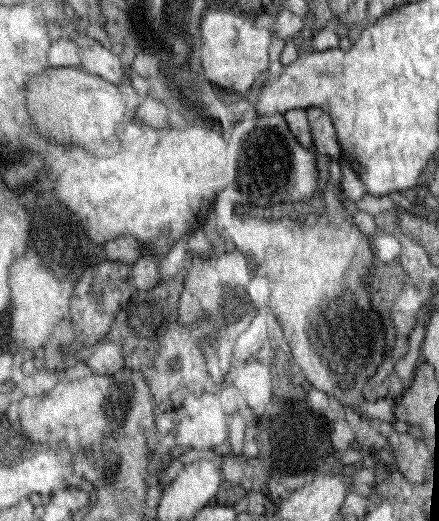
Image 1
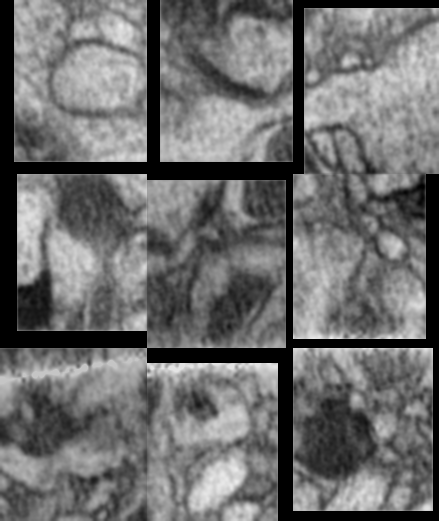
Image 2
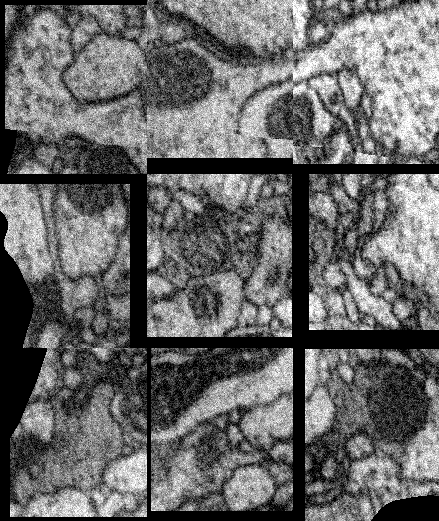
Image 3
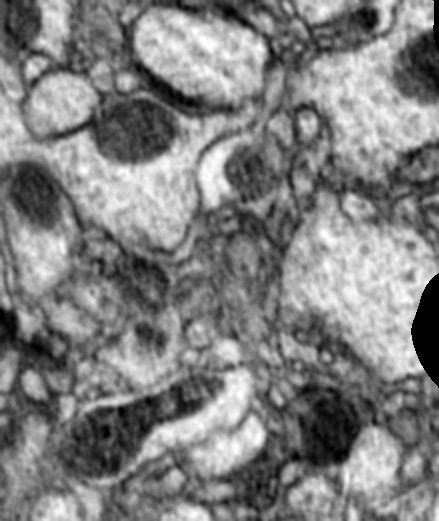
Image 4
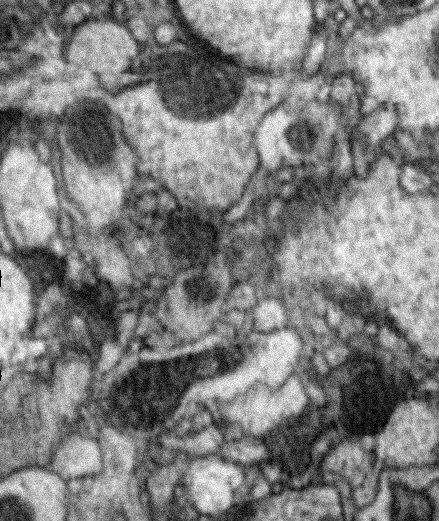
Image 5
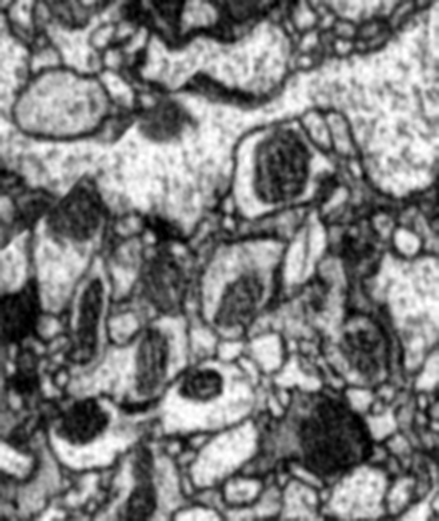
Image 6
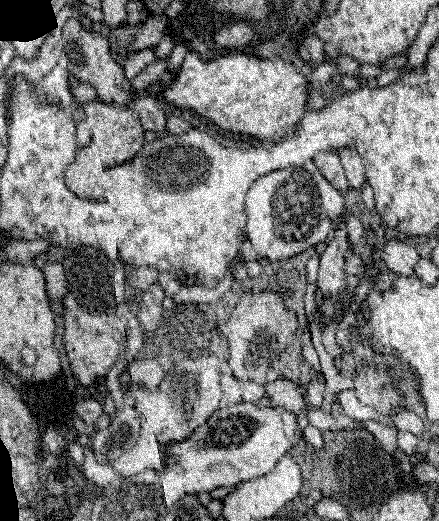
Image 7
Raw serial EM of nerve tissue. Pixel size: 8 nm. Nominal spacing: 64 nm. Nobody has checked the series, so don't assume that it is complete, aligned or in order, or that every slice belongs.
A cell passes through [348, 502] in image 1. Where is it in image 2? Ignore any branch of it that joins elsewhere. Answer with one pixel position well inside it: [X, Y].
[401, 499]

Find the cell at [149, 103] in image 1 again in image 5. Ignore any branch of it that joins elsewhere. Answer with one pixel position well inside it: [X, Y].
[140, 31]

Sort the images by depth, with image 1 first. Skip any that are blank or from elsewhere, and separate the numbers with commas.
1, 2, 6, 7, 3, 4, 5

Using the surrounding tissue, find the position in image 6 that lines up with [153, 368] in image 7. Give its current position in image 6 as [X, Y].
[125, 317]

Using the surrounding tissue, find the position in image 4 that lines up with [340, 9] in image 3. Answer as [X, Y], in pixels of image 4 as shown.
[296, 48]

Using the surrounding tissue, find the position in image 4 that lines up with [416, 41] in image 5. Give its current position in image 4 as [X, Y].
[375, 68]

